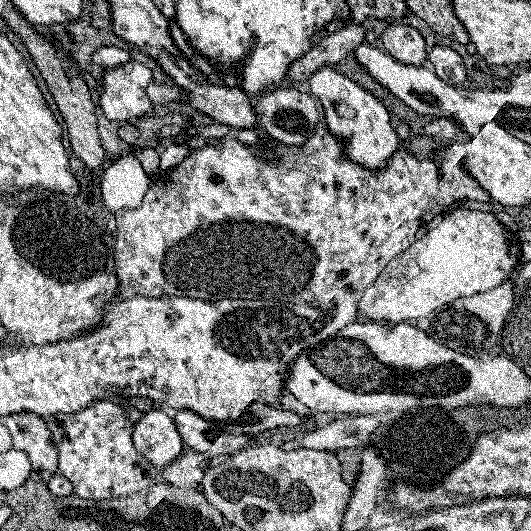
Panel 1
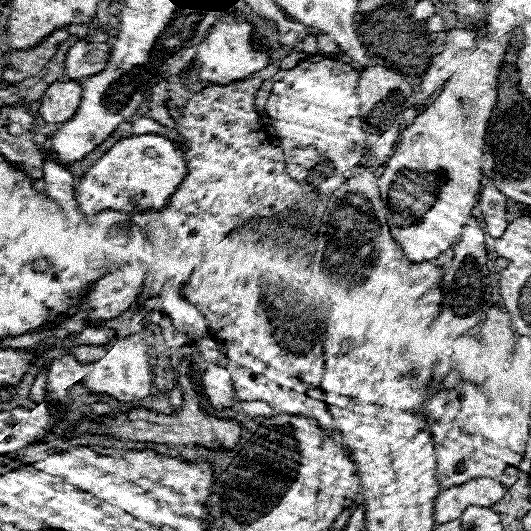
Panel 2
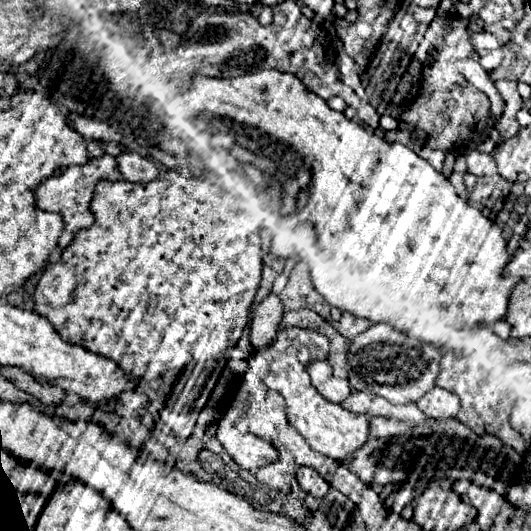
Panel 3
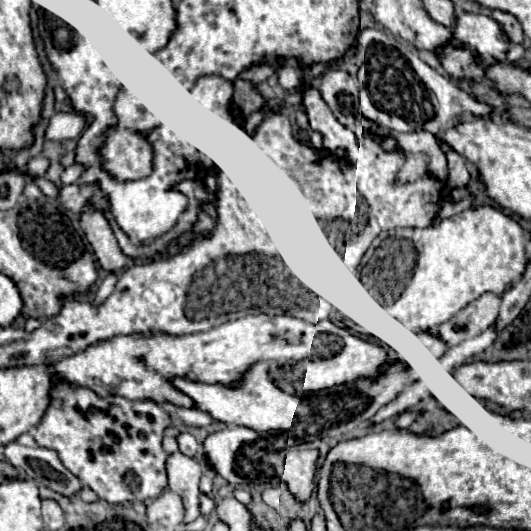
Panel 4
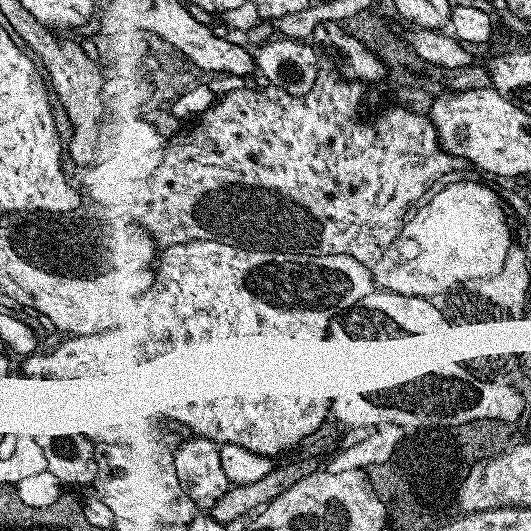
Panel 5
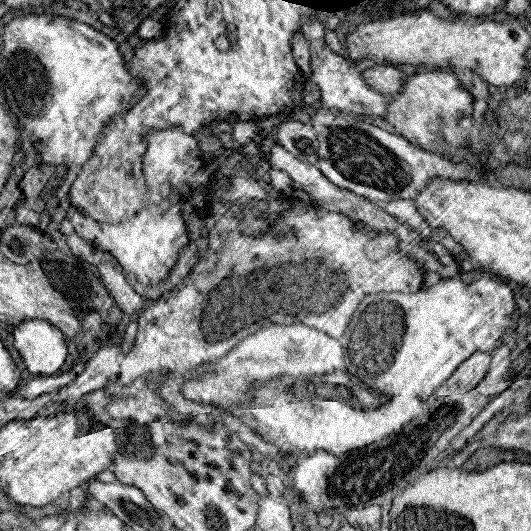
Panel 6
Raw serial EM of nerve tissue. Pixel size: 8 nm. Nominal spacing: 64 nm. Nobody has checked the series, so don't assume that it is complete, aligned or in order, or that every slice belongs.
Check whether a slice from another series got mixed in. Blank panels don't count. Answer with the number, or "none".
3

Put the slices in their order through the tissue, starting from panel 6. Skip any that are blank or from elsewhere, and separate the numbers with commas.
6, 4, 2, 1, 5

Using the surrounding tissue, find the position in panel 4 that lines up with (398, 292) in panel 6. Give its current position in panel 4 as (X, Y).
(412, 227)

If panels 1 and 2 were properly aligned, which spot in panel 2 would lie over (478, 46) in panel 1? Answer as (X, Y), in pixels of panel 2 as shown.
(68, 16)

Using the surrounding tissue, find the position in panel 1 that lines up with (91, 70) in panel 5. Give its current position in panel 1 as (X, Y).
(76, 62)

